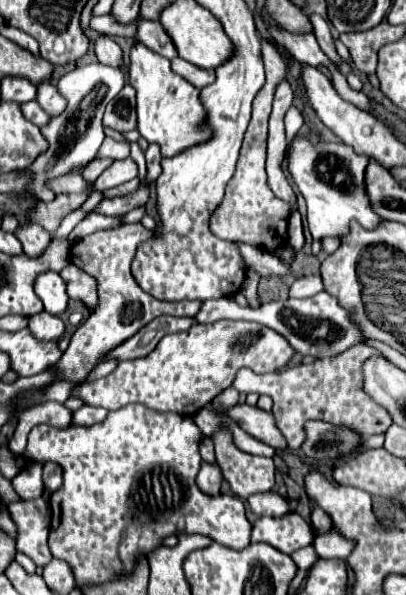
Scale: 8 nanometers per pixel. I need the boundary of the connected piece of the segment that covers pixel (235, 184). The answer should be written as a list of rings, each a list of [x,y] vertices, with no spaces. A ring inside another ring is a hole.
[[[262,40],[261,44],[267,80],[265,80],[265,86],[257,92],[257,96],[253,100],[253,116],[251,116],[249,128],[243,138],[243,148],[241,148],[239,160],[237,160],[237,168],[235,168],[233,178],[227,182],[221,208],[217,208],[217,214],[211,216],[211,232],[223,240],[245,242],[245,244],[253,244],[253,246],[259,246],[265,250],[275,250],[287,240],[287,218],[289,218],[291,210],[289,210],[289,204],[279,200],[267,184],[267,174],[265,174],[267,120],[271,114],[275,86],[285,76],[285,64],[283,64],[279,52],[269,42]]]

